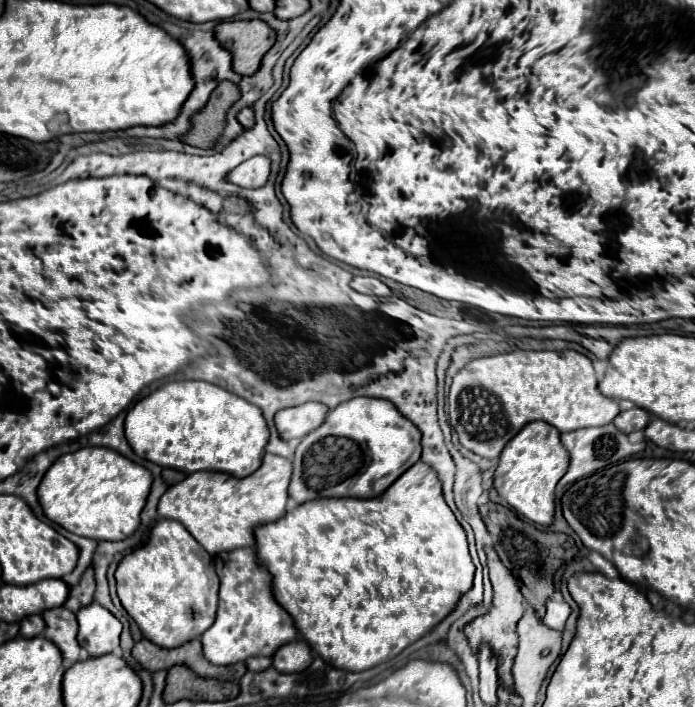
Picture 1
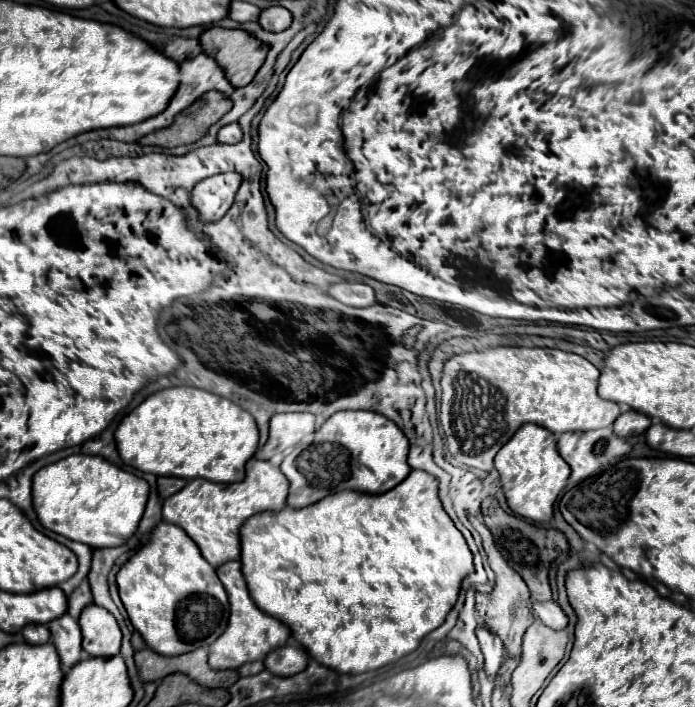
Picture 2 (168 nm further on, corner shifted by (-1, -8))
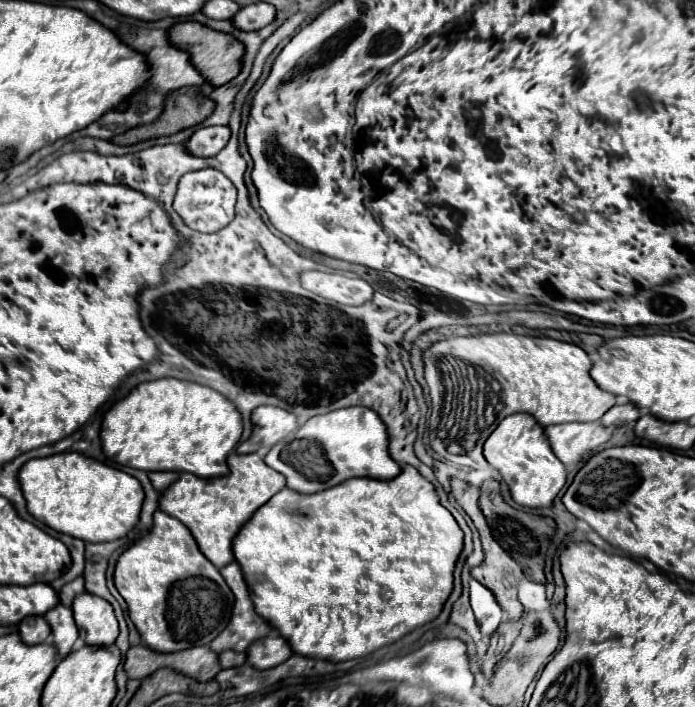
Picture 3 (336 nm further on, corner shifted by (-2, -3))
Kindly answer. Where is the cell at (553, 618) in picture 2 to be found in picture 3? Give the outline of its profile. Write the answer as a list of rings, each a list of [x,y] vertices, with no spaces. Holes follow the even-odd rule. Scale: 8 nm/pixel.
[[[528,578],[520,580],[518,600],[524,606],[524,610],[548,610],[548,600],[546,600],[544,586],[538,584],[538,582],[532,582]]]

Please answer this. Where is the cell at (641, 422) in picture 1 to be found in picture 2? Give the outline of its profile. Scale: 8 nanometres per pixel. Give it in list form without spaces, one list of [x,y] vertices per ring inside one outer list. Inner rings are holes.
[[[629,411],[629,413],[621,413],[619,419],[613,423],[613,431],[619,437],[631,437],[631,435],[641,435],[647,431],[647,427],[651,427],[651,419],[647,415],[641,415],[637,411]]]

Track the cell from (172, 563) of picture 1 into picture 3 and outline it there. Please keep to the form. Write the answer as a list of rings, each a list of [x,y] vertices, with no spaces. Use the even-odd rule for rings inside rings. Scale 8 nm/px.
[[[162,510],[154,512],[152,530],[134,546],[124,550],[118,558],[114,570],[114,586],[126,600],[130,620],[134,622],[142,642],[156,652],[180,652],[192,646],[208,646],[220,634],[220,630],[228,626],[234,604],[234,596],[228,584],[224,582],[218,568],[198,550],[190,530]]]

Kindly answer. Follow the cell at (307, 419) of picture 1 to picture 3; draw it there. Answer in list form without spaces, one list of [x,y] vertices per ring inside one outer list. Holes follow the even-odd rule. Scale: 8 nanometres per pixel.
[[[258,406],[252,412],[252,424],[252,436],[246,442],[238,444],[238,454],[256,452],[260,446],[274,446],[278,440],[296,430],[296,416],[276,406]]]

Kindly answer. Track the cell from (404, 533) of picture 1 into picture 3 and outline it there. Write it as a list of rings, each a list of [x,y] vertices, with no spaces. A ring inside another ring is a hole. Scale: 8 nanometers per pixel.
[[[402,466],[402,472],[392,480],[352,478],[316,494],[300,494],[290,488],[280,490],[276,496],[270,498],[268,504],[258,508],[254,516],[242,526],[242,530],[232,540],[232,552],[244,572],[246,584],[252,590],[252,602],[254,602],[256,614],[260,614],[290,644],[294,654],[300,654],[306,658],[330,660],[330,662],[344,662],[352,658],[362,658],[386,644],[392,644],[400,640],[404,634],[412,632],[414,628],[432,622],[440,614],[446,598],[452,592],[452,572],[462,552],[462,538],[464,534],[460,526],[456,524],[454,516],[440,504],[434,486],[426,478],[422,478],[416,468]]]

